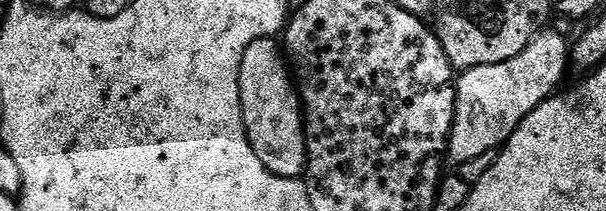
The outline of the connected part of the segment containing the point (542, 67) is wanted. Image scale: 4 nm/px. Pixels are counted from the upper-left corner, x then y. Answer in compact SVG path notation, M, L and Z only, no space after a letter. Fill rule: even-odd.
M551 27L544 28L542 33L538 33L521 51L521 55L513 55L505 63L496 65L482 65L472 69L462 70L458 74L455 86L455 122L451 128L451 138L447 144L447 157L455 160L456 166L469 163L469 159L477 159L477 155L485 155L485 151L498 151L507 144L512 135L517 131L517 127L524 119L537 108L542 101L556 96L559 84L563 81L563 76L569 69L569 41L559 33L554 33Z

